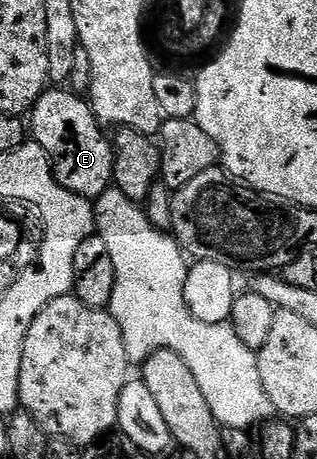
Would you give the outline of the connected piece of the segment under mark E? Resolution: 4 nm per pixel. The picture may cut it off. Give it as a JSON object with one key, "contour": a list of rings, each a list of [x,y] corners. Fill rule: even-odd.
{"contour":[[[69,88],[46,89],[28,115],[28,130],[33,141],[46,150],[54,179],[65,190],[87,200],[96,200],[104,191],[111,189],[114,148],[85,97]]]}

